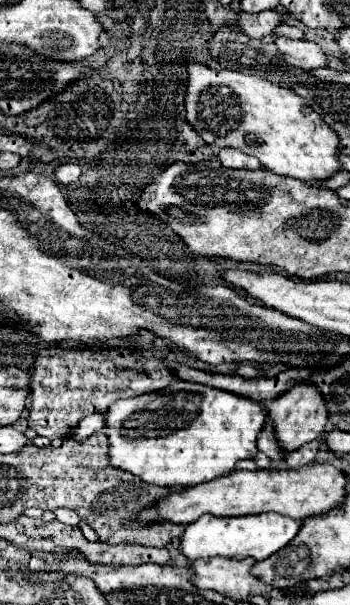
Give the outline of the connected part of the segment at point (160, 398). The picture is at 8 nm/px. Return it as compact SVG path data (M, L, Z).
M176 380L172 386L164 390L156 390L150 394L140 394L128 400L114 402L104 414L106 436L110 444L110 466L132 472L146 484L178 488L178 486L196 486L208 482L212 478L230 474L238 460L254 458L256 436L260 434L266 420L264 404L254 402L250 398L242 398L224 390L216 390L210 386L182 382Z

